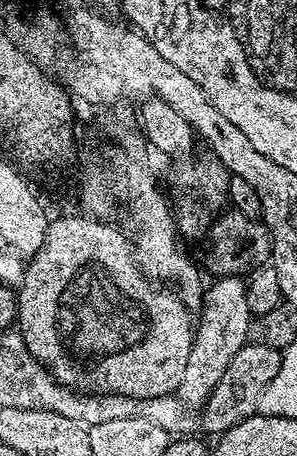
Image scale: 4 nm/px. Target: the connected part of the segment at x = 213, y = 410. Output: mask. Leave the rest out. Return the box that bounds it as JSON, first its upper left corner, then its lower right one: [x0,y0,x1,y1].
[198,343,281,435]

